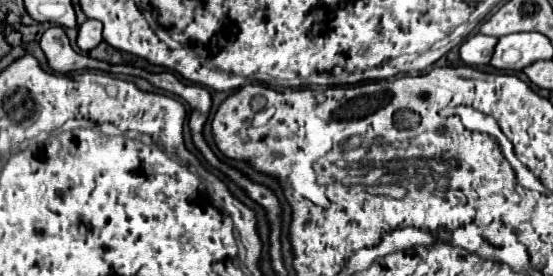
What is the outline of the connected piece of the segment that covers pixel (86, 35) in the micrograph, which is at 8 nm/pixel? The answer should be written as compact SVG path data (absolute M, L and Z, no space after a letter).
M87 19L83 25L79 25L79 35L77 35L77 45L81 51L91 51L103 41L103 25L95 19Z

